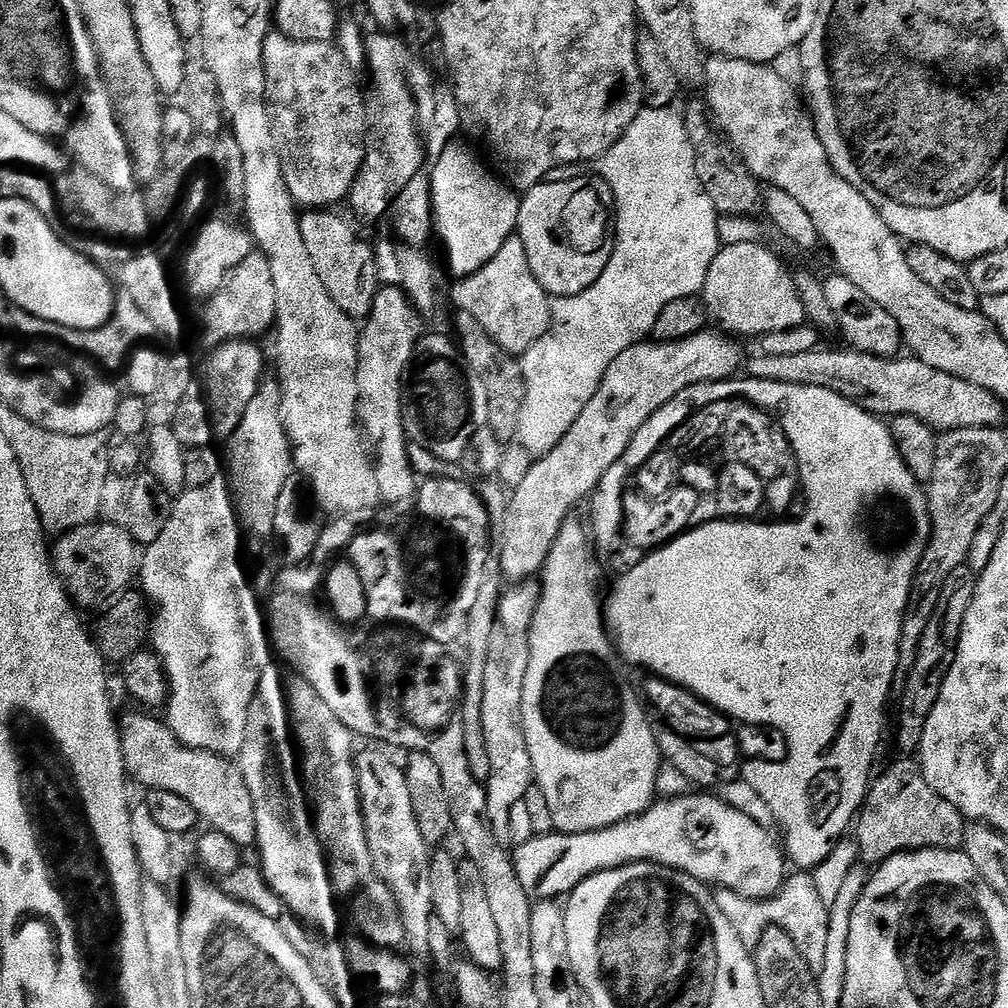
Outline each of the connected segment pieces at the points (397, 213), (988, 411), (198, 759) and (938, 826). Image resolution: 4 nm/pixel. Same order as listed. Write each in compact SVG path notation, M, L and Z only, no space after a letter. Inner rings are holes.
M441 87L436 94L436 113L426 129L424 137L424 166L420 167L417 174L406 184L402 193L391 203L390 210L384 219L392 232L391 235L401 243L412 247L423 247L424 243L433 237L434 221L432 218L432 168L438 164L438 158L442 158L442 150L446 150L449 144L457 139L456 135L462 132L462 113L451 87Z
M821 347L815 352L806 354L756 354L752 361L747 361L746 372L753 380L778 382L790 386L822 386L822 390L830 390L850 402L854 402L862 410L872 413L873 416L891 418L894 416L913 416L929 426L937 433L966 430L967 428L997 428L1004 420L1005 405L986 390L950 374L942 374L942 370L934 370L934 366L926 366L926 362L915 358L883 358L870 356L865 352L843 350L838 352L834 348Z
M128 716L125 720L123 717L119 721L118 729L124 755L124 771L131 779L133 776L141 784L141 789L170 790L170 794L178 794L178 798L190 802L197 817L203 823L205 820L209 829L221 832L239 846L255 845L254 804L250 798L250 790L246 790L246 780L242 778L239 767L231 759L208 752L204 748L187 748L174 738L163 719L155 720L152 716Z
M896 764L893 768L888 768L880 777L877 775L875 779L871 781L868 795L864 797L864 805L860 808L860 811L854 821L854 832L856 828L856 844L860 847L860 852L863 863L868 866L879 866L884 863L885 860L889 860L891 856L897 856L900 852L916 852L920 848L951 848L953 850L959 849L964 842L964 830L966 827L966 821L964 815L958 811L954 806L950 806L950 802L946 802L938 794L934 794L934 790L930 790L930 786L925 782L924 777L920 775L919 771L915 767L907 768L904 764Z

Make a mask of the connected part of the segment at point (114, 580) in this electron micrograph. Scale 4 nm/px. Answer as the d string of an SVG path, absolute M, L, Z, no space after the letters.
M97 522L65 532L57 540L60 541L50 548L51 566L69 597L81 609L103 609L129 587L131 580L133 583L138 572L138 545L127 527Z

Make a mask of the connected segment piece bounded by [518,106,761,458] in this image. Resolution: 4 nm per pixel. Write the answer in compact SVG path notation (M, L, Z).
M645 106L641 108L640 113L634 118L634 122L630 122L630 126L620 136L618 143L610 146L610 150L606 150L598 161L598 167L600 167L598 175L610 186L616 203L612 257L608 263L608 268L602 270L602 278L598 278L598 282L594 282L594 286L582 290L582 294L560 298L552 304L552 325L546 330L546 334L542 334L542 338L538 338L538 342L534 342L534 346L530 346L530 350L522 353L526 398L522 402L522 418L518 418L518 443L526 451L532 453L533 457L545 456L547 452L554 450L554 446L558 446L558 442L562 442L566 430L570 430L570 426L574 426L578 414L584 409L584 404L590 402L590 398L598 390L610 362L614 362L614 358L618 358L618 354L622 354L622 350L641 343L651 333L654 322L658 322L658 314L662 314L662 310L666 310L666 306L670 306L670 302L678 302L678 298L690 298L691 296L700 296L703 293L707 271L710 270L710 264L719 254L722 245L754 243L761 239L760 228L755 224L755 219L751 215L721 215L718 220L718 213L711 204L710 198L707 197L706 191L702 188L702 183L698 180L697 174L695 174L695 152L692 149L691 140L687 136L684 117L679 111L677 113L676 111L675 107L650 108Z

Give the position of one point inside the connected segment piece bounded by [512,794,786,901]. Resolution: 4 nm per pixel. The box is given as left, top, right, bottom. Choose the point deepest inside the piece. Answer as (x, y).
(703, 836)

